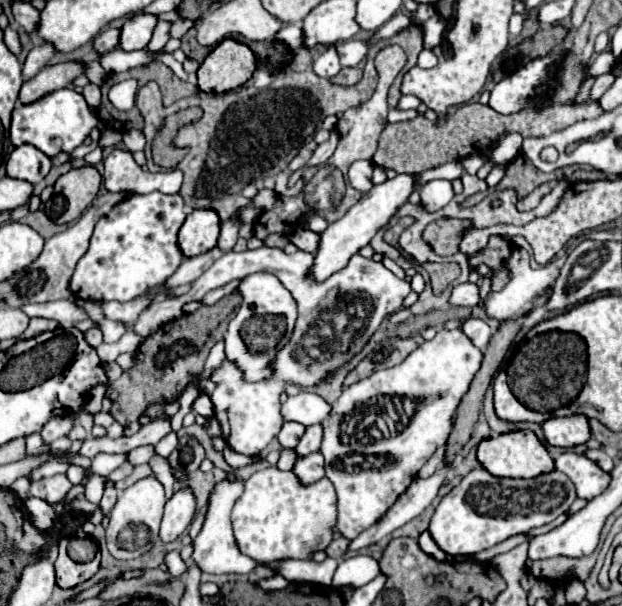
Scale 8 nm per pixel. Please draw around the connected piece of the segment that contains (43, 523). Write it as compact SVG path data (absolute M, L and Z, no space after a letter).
M26 498L24 506L30 514L30 520L36 528L40 530L48 530L56 518L56 512L48 512L48 504L40 498Z

